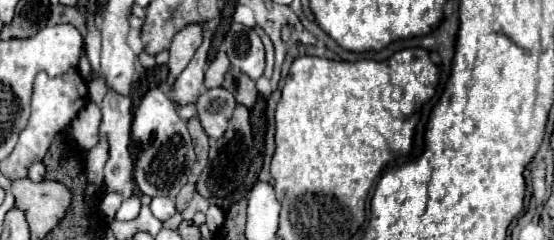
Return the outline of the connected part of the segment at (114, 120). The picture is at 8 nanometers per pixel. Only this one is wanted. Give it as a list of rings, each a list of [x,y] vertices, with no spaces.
[[[109,91],[101,101],[101,111],[103,111],[101,133],[109,137],[109,161],[105,165],[105,185],[107,185],[107,191],[121,191],[123,197],[129,197],[133,195],[133,189],[135,189],[133,153],[131,153],[131,117],[133,117],[131,99]]]

